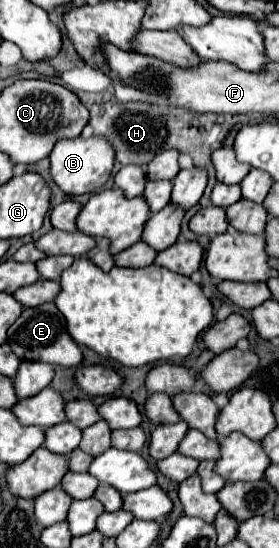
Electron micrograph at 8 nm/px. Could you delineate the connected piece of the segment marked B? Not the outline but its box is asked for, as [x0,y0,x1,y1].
[49,136,115,196]

